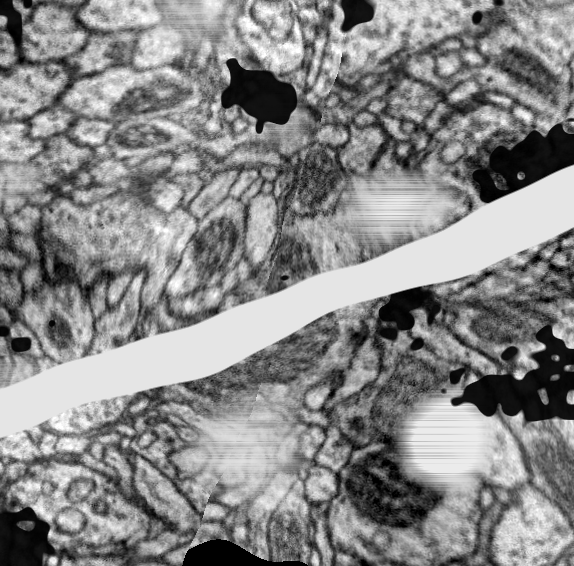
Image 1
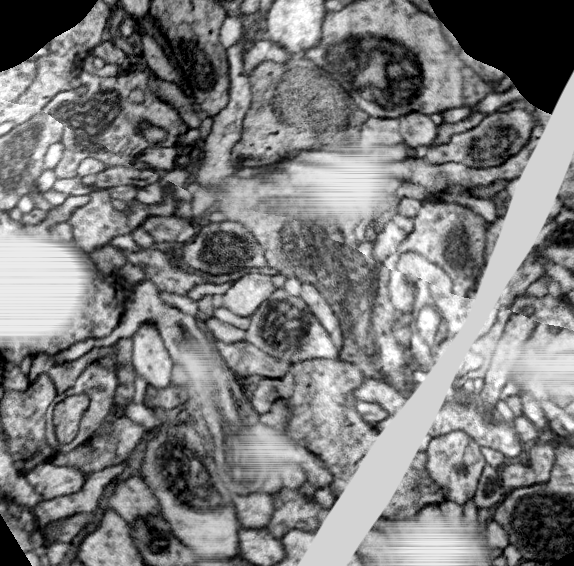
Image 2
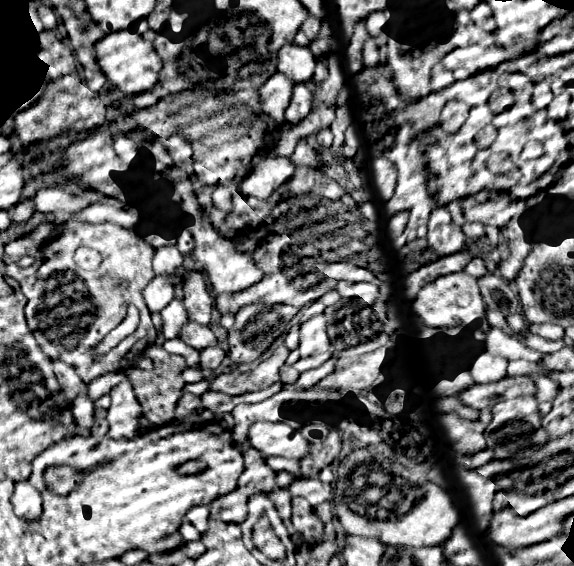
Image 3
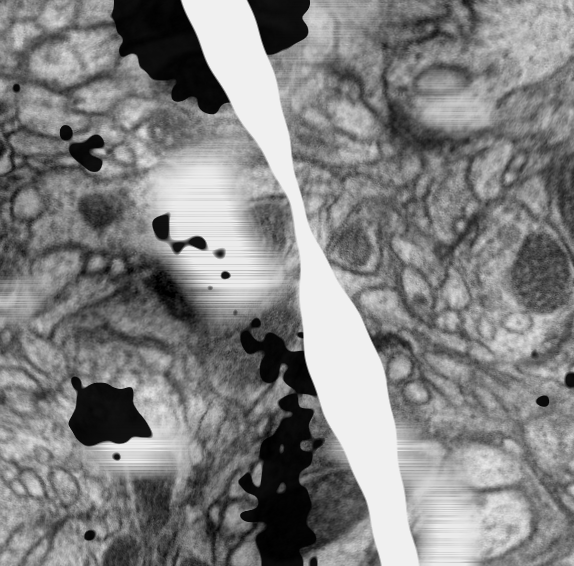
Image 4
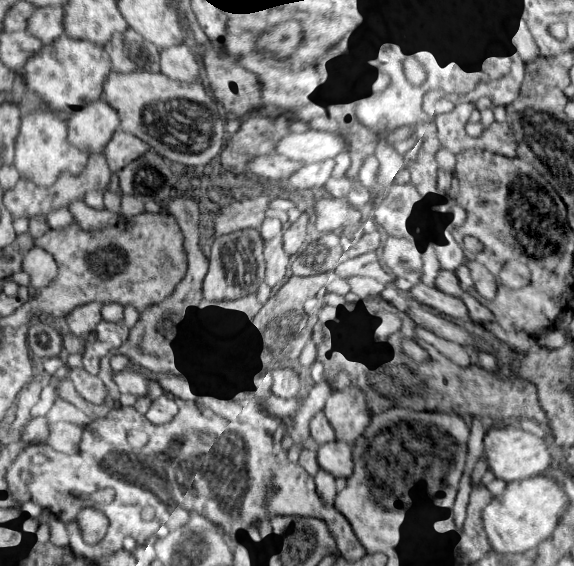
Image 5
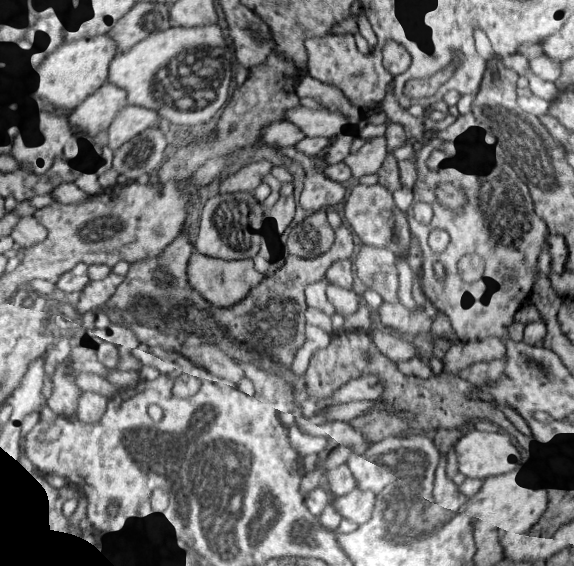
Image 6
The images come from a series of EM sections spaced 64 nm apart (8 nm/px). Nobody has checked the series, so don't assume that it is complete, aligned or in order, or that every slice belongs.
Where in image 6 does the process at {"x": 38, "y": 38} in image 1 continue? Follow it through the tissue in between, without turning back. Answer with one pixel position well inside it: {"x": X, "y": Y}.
{"x": 101, "y": 4}

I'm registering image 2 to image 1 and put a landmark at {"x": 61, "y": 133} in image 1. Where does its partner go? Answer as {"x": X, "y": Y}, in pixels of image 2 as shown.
{"x": 271, "y": 536}

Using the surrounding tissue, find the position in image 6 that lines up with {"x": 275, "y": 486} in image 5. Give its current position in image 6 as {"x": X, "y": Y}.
{"x": 272, "y": 521}

